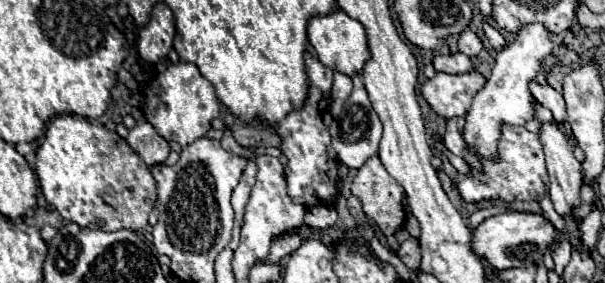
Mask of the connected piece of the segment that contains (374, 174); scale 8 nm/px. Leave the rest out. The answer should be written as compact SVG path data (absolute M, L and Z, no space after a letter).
M370 158L366 160L366 164L358 170L356 178L352 180L350 192L362 202L366 216L376 224L378 230L382 230L386 236L394 234L396 230L402 228L406 214L404 214L404 206L402 206L402 194L404 188L386 172L386 168L382 168L382 162L378 158Z

